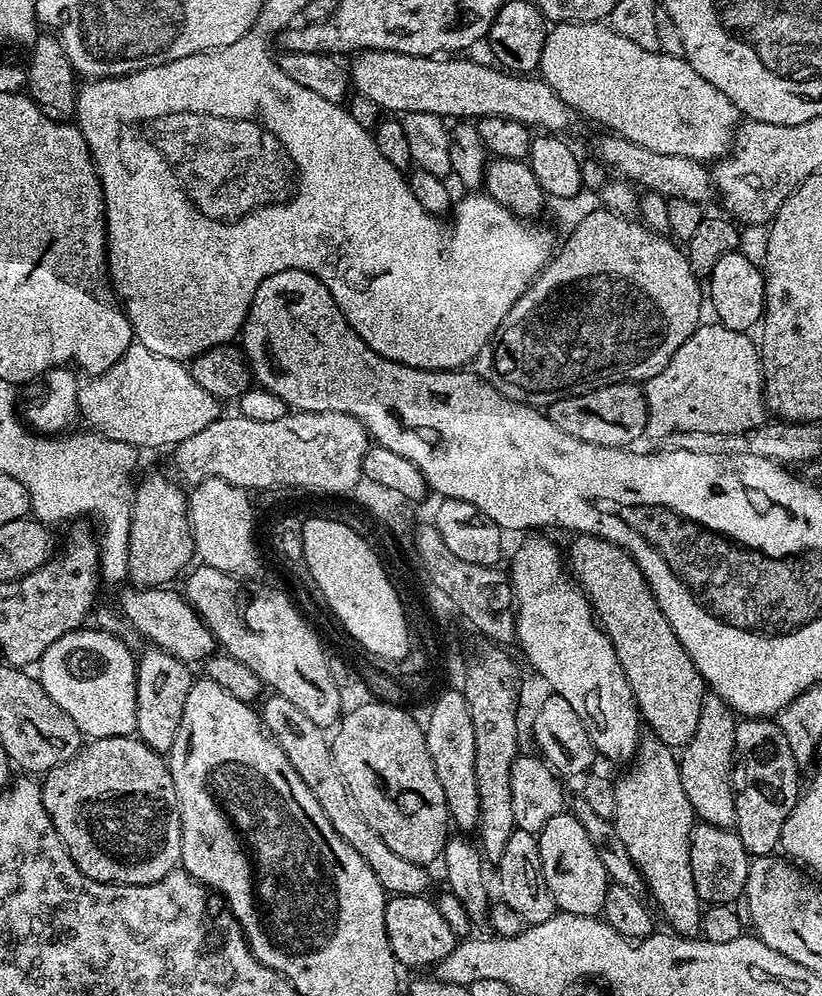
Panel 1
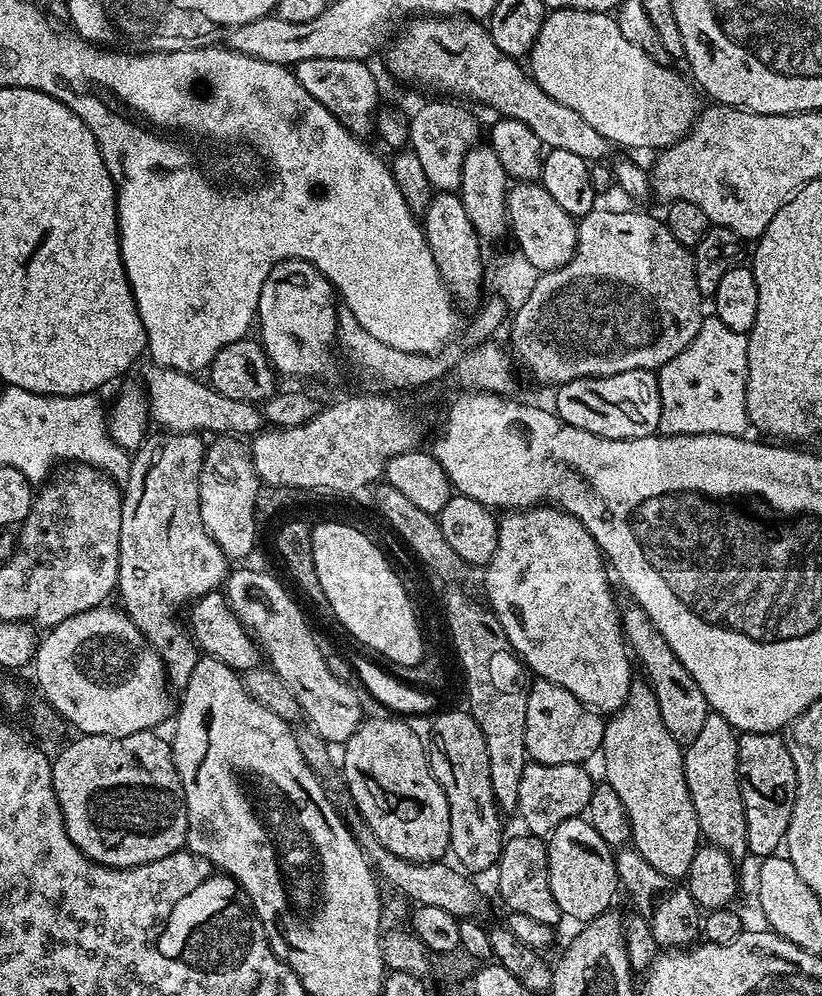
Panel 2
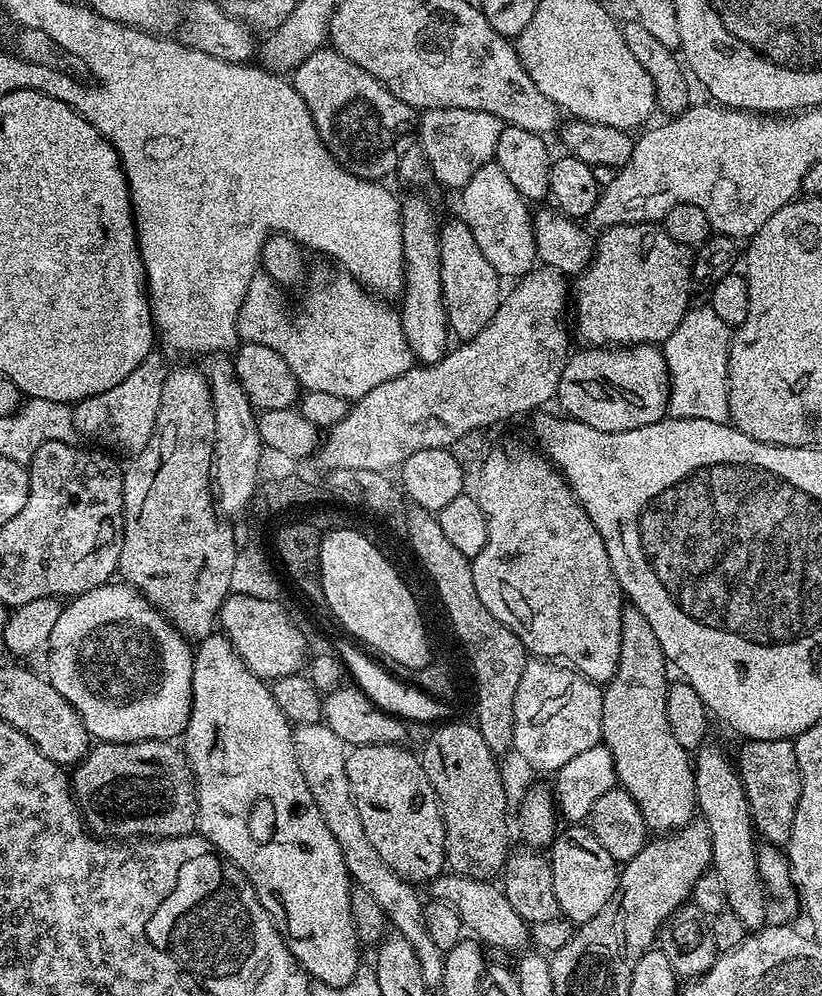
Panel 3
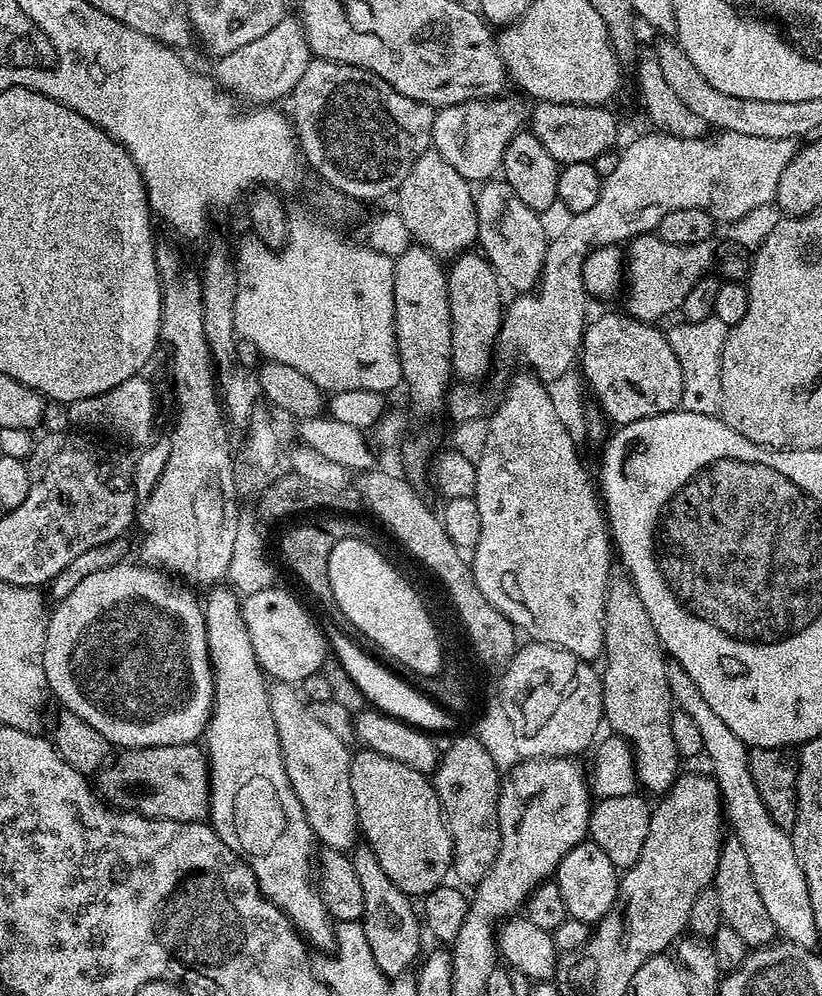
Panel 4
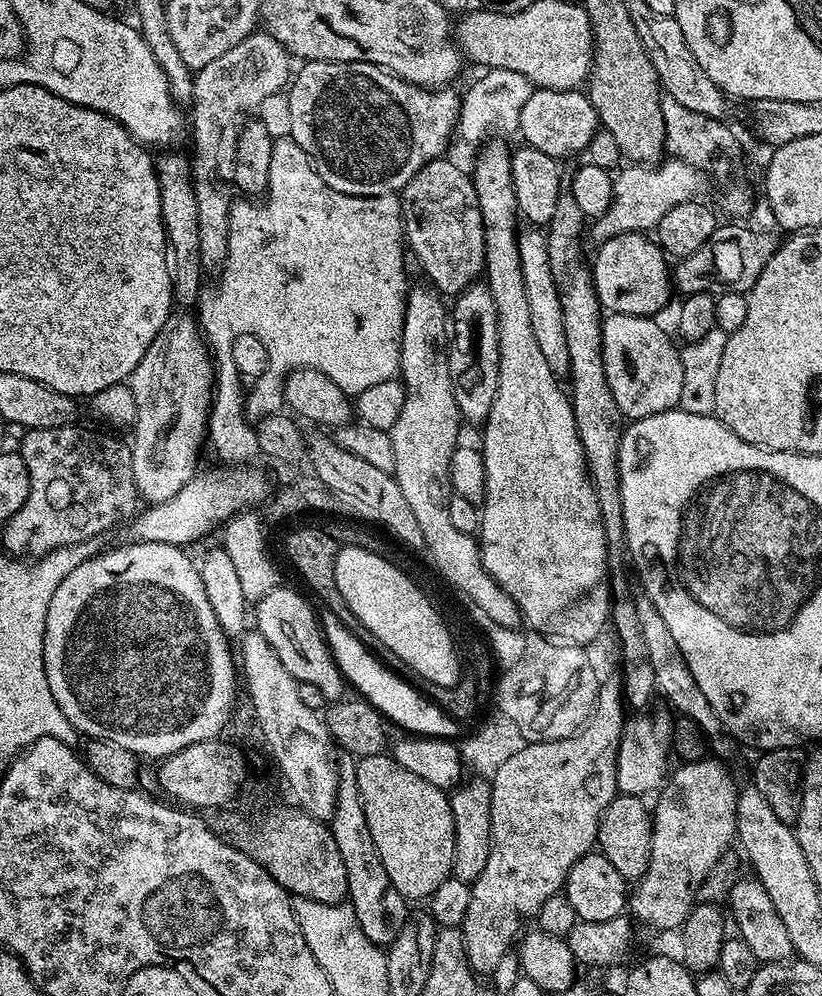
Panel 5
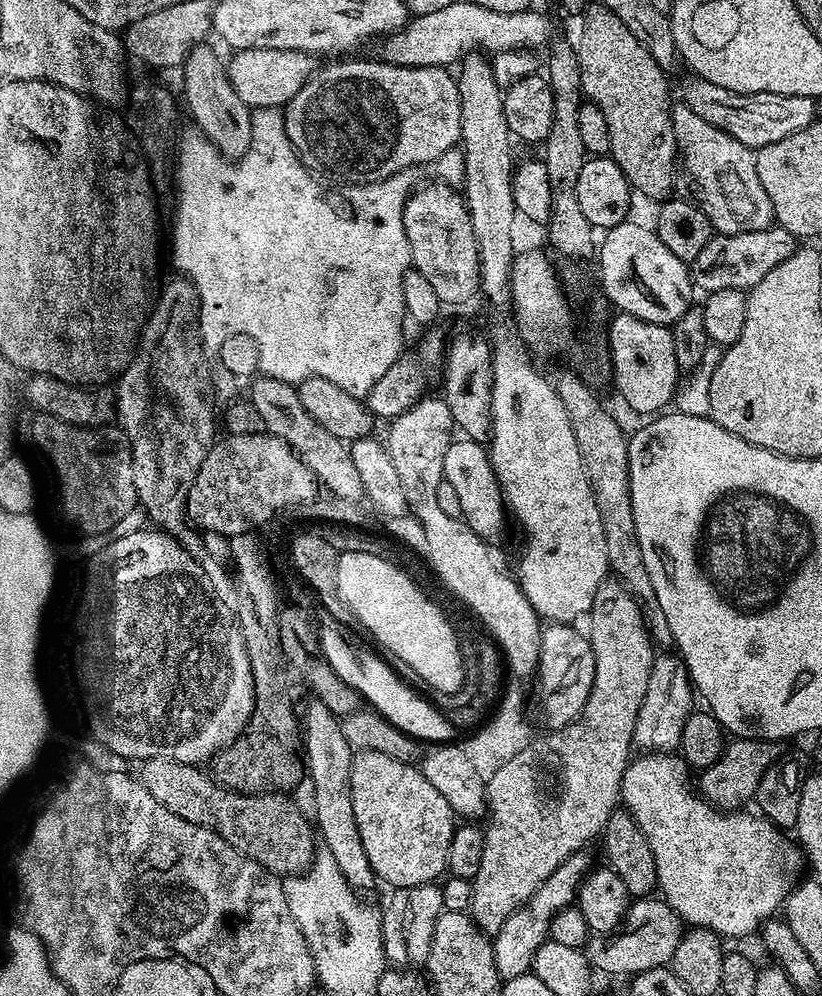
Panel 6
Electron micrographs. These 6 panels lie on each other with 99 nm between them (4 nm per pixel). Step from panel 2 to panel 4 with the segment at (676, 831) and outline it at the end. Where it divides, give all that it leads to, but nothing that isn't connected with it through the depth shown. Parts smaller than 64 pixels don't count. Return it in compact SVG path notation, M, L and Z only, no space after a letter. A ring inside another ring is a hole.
M613 563L606 582L606 606L604 607L604 651L602 653L602 683L604 685L604 720L615 735L621 736L632 748L633 762L636 764L636 779L645 793L663 794L681 775L682 758L674 746L674 738L670 734L670 722L674 711L674 703L667 680L669 659L664 647L660 645L658 634L654 630L654 622L650 622L650 614L646 614L646 606L642 606L642 598L638 594L638 586L624 571L624 565Z

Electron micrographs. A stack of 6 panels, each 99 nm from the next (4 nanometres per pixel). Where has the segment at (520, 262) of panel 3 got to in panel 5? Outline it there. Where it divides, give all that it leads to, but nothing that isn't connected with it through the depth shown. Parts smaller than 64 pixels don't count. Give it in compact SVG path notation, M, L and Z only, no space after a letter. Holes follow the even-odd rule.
M539 227L525 229L519 233L516 245L522 264L522 282L526 286L526 302L530 306L530 322L534 322L534 338L538 338L538 350L542 350L546 362L550 362L550 370L564 378L568 374L570 353L566 351L566 330L562 330L562 302L550 270L548 241Z

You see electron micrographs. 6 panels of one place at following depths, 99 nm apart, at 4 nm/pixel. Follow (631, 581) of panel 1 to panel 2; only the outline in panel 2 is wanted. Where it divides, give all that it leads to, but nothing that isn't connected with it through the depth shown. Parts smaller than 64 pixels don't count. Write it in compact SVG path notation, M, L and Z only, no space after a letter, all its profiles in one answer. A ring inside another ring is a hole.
M628 606L623 609L622 623L624 626L624 639L628 642L631 655L635 663L644 667L643 675L651 684L654 694L658 698L658 710L662 710L662 722L666 722L666 730L674 734L674 738L681 746L686 746L698 738L698 733L702 731L702 726L706 723L706 718L710 711L706 702L706 694L702 694L698 682L690 678L686 671L686 666L678 662L674 650L666 646L666 638L658 634L654 622L646 614L646 610L635 606Z

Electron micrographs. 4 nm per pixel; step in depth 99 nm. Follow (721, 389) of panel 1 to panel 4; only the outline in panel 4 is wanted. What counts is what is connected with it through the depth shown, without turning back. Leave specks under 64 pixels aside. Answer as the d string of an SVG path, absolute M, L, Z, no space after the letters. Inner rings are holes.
M716 316L690 323L688 321L679 322L671 331L667 331L668 341L671 349L674 350L675 357L678 358L682 367L683 380L683 402L681 407L690 413L715 415L719 411L721 396L721 356L725 346L725 340L730 331L729 325L722 322Z

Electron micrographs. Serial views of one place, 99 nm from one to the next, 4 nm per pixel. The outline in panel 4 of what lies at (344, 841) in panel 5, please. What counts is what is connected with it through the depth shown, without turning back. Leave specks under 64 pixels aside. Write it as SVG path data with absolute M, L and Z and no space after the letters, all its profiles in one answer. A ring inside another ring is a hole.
M367 846L353 847L350 855L354 874L358 874L358 883L362 886L362 906L364 907L362 923L366 942L370 942L370 950L374 953L374 962L378 962L378 970L382 970L384 976L389 978L403 976L411 969L408 967L412 963L414 963L413 965L417 963L418 957L421 955L420 932L422 936L422 924L418 919L417 909L415 912L412 909L413 901L410 897L402 890L398 890L398 886L394 886L394 882L390 882L390 878L386 878L386 870L382 870L382 866L378 862L378 858L372 853L371 848Z

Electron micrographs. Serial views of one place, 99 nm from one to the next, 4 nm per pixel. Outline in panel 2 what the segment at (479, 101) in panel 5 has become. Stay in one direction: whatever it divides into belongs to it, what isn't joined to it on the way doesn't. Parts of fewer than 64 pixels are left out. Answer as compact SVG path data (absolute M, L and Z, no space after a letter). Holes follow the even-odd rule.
M436 98L433 104L424 104L416 113L411 113L408 121L410 151L418 154L418 162L422 162L426 178L432 183L433 189L441 192L456 192L459 189L462 162L479 141L476 139L480 136L480 124L463 106L460 102Z

